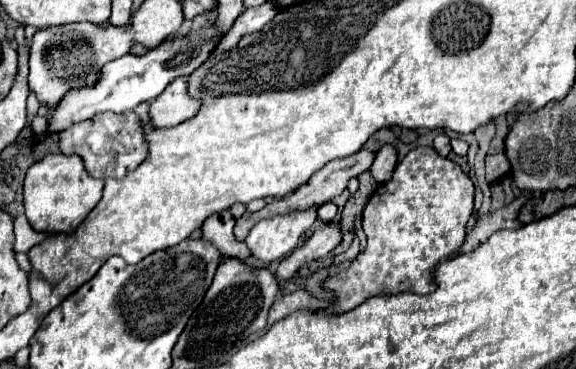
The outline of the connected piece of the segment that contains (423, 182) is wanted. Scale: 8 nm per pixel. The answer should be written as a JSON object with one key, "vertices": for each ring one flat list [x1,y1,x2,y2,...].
{"vertices":[[418,146,406,154,406,158,396,166,396,172,388,184,380,184,372,198,368,200,362,212,362,226,368,236,366,248,356,256,352,266,346,270,326,278,322,286,328,292,334,292,334,308,338,312,352,310,360,306,364,300,378,294,394,294,394,292,414,292,428,294,434,292,434,270,440,260,458,252,466,238,466,224,474,212,474,184,468,174,460,170,448,158,436,154,434,148]]}

